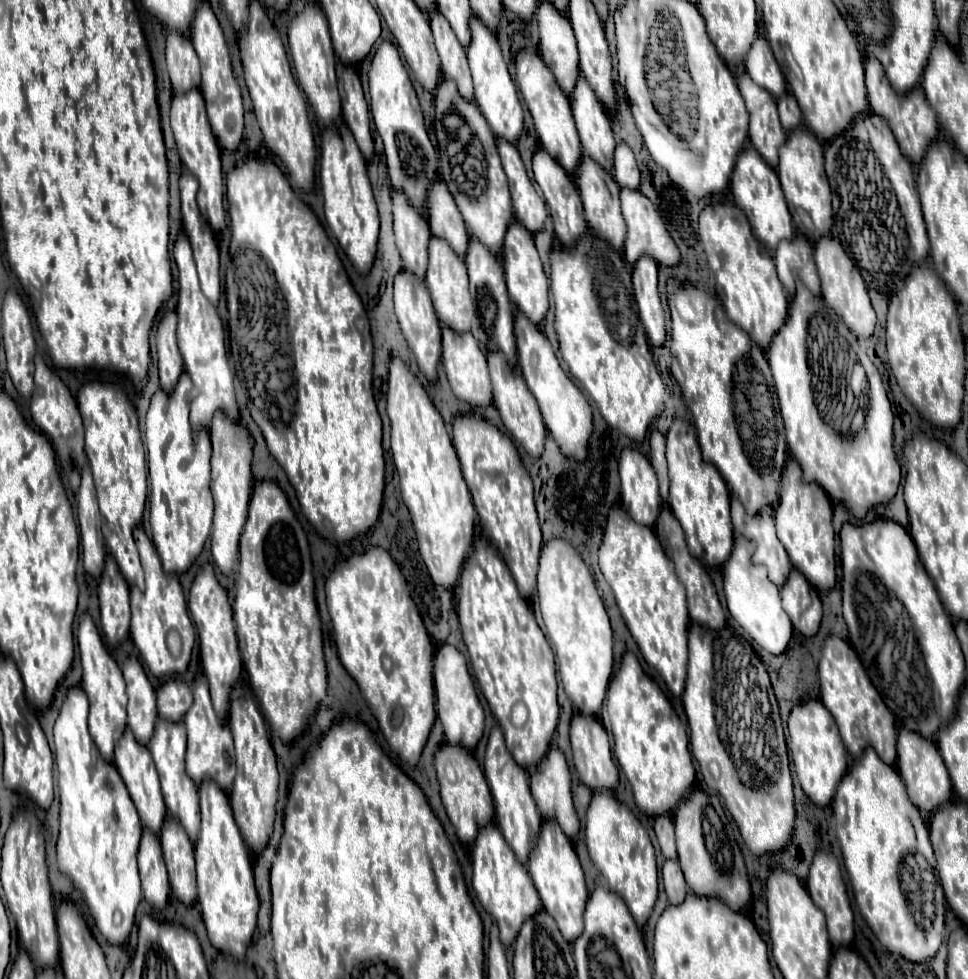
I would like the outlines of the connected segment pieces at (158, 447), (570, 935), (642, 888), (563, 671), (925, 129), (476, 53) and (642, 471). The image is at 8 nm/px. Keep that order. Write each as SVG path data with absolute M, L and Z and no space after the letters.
M183 374L173 390L173 394L155 392L151 406L145 416L145 448L147 448L147 468L149 468L149 486L151 486L151 532L153 544L161 558L163 570L167 574L183 574L189 570L193 560L201 554L203 544L209 538L211 522L213 522L213 496L209 490L211 478L211 440L207 430L199 432L197 442L193 442L191 426L189 426L189 392L191 392L191 378Z
M553 820L543 822L537 846L533 848L529 856L527 870L535 884L535 890L539 892L543 908L557 922L557 928L563 932L563 938L567 942L573 942L583 932L583 910L585 910L585 902L589 894L585 888L585 878L583 878L583 870L577 860L577 854L569 838L563 834L559 824L555 824Z
M593 794L587 808L585 842L591 862L607 880L609 890L625 900L637 922L637 928L643 928L657 900L657 864L653 844L641 822L611 794Z
M551 540L541 550L537 594L545 634L555 654L555 666L561 676L563 690L583 716L597 716L613 672L613 636L603 598L593 582L593 574L571 544Z
M869 58L865 62L865 86L867 86L867 98L869 98L869 106L871 110L881 116L883 120L887 120L891 132L897 138L897 144L903 152L905 158L909 158L913 164L919 164L925 156L925 150L929 146L929 142L937 136L939 124L937 124L937 116L933 112L933 108L927 104L925 96L923 96L923 88L917 86L911 92L907 92L905 96L899 96L887 82L883 66L877 58Z
M473 16L469 26L471 26L473 38L467 48L467 60L469 60L469 68L471 68L471 76L473 76L473 86L475 86L475 102L477 102L479 110L483 112L493 134L497 138L505 138L507 142L515 144L523 130L523 108L521 108L515 84L507 72L507 64L501 56L501 48L497 44L495 34L479 18Z
M625 448L619 458L619 478L621 478L621 506L625 512L643 526L653 528L661 510L657 476L649 460Z

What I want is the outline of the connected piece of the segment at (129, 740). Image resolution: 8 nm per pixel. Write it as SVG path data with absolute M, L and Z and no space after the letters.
M125 730L123 738L117 742L115 746L115 766L129 790L129 796L139 812L139 818L143 822L145 828L149 828L155 836L159 836L161 826L165 822L165 804L163 804L163 794L161 794L161 784L159 784L159 776L155 770L155 764L151 760L151 754L147 748L143 748L129 730Z

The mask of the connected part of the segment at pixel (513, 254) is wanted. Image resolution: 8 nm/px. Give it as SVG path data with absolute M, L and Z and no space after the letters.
M513 222L507 230L505 236L505 246L503 246L503 268L505 268L505 280L507 280L507 292L511 302L535 324L539 326L545 320L545 314L549 310L549 286L547 286L547 276L543 272L537 248L533 244L533 236L519 224Z

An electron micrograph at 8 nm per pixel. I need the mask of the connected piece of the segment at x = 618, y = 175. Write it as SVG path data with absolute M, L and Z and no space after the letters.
M625 142L617 144L617 148L615 148L613 178L621 188L631 188L631 190L639 188L639 168L637 168L631 148Z

